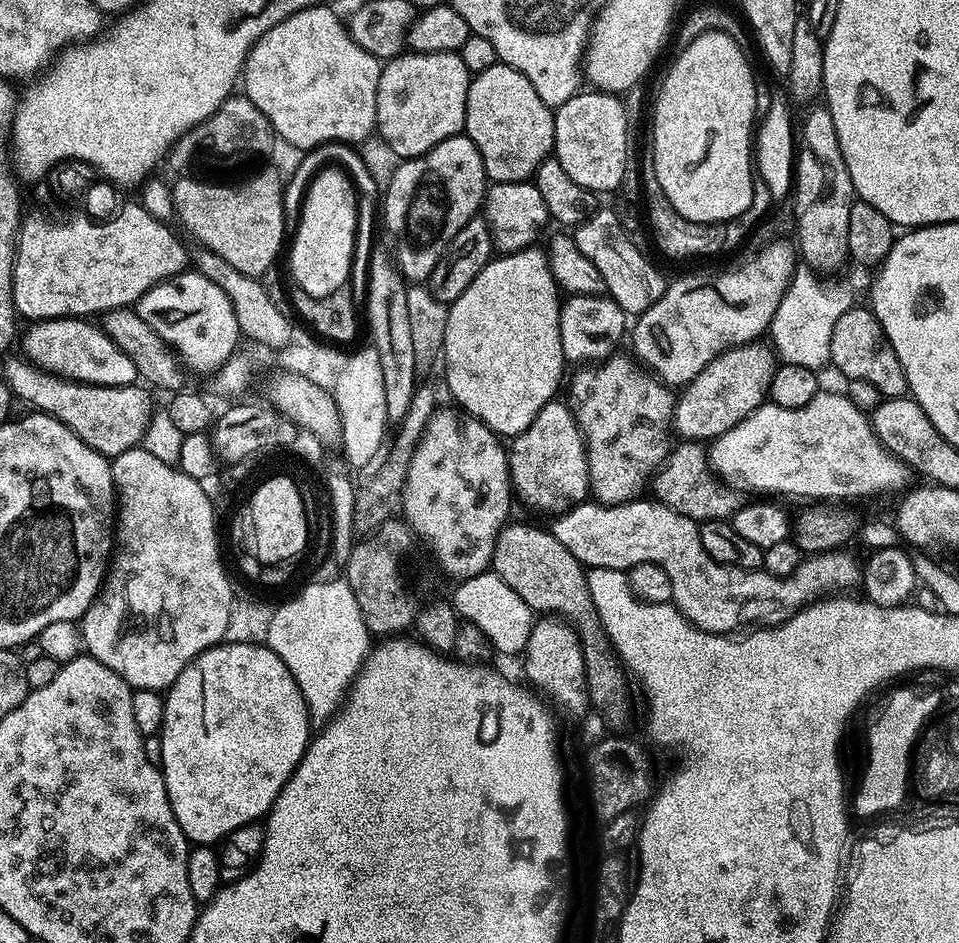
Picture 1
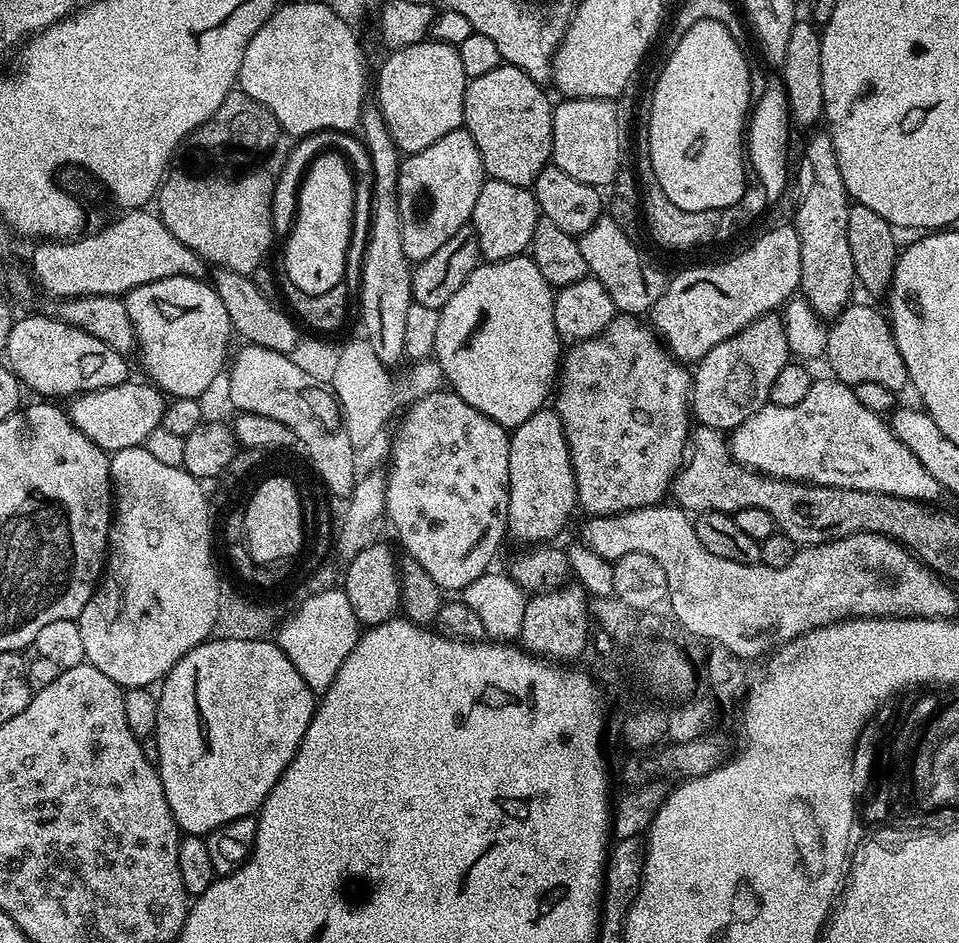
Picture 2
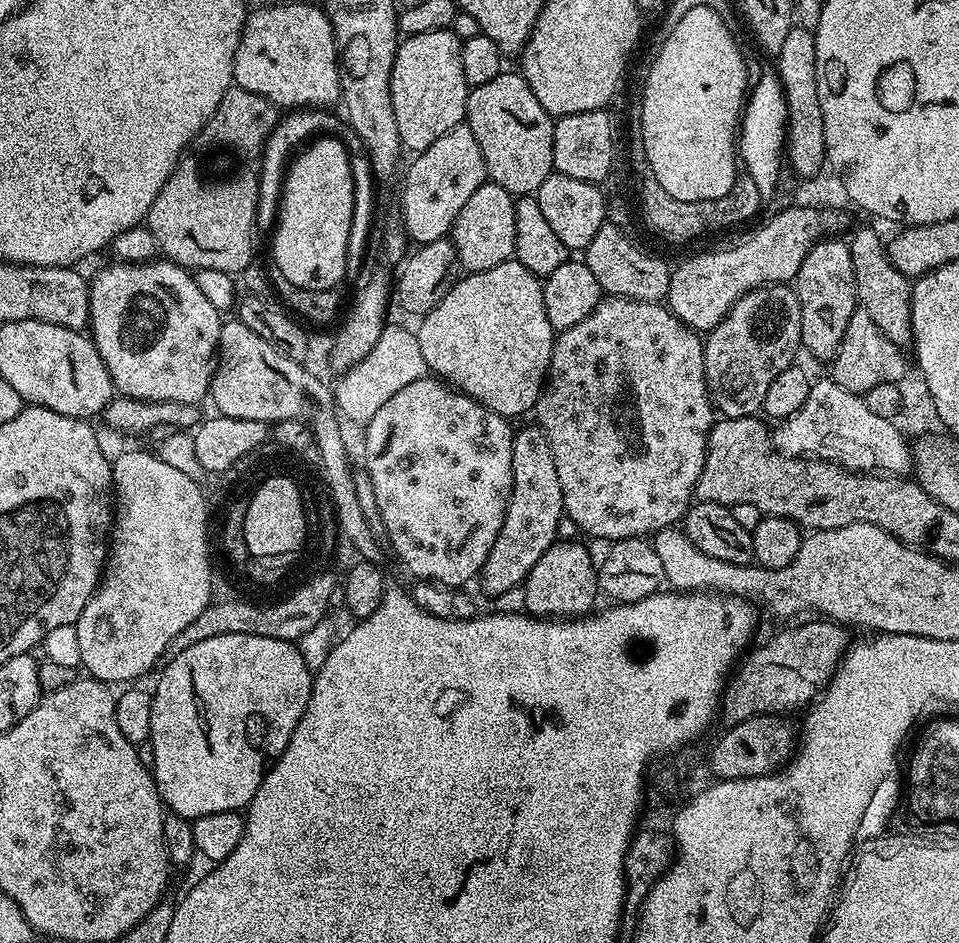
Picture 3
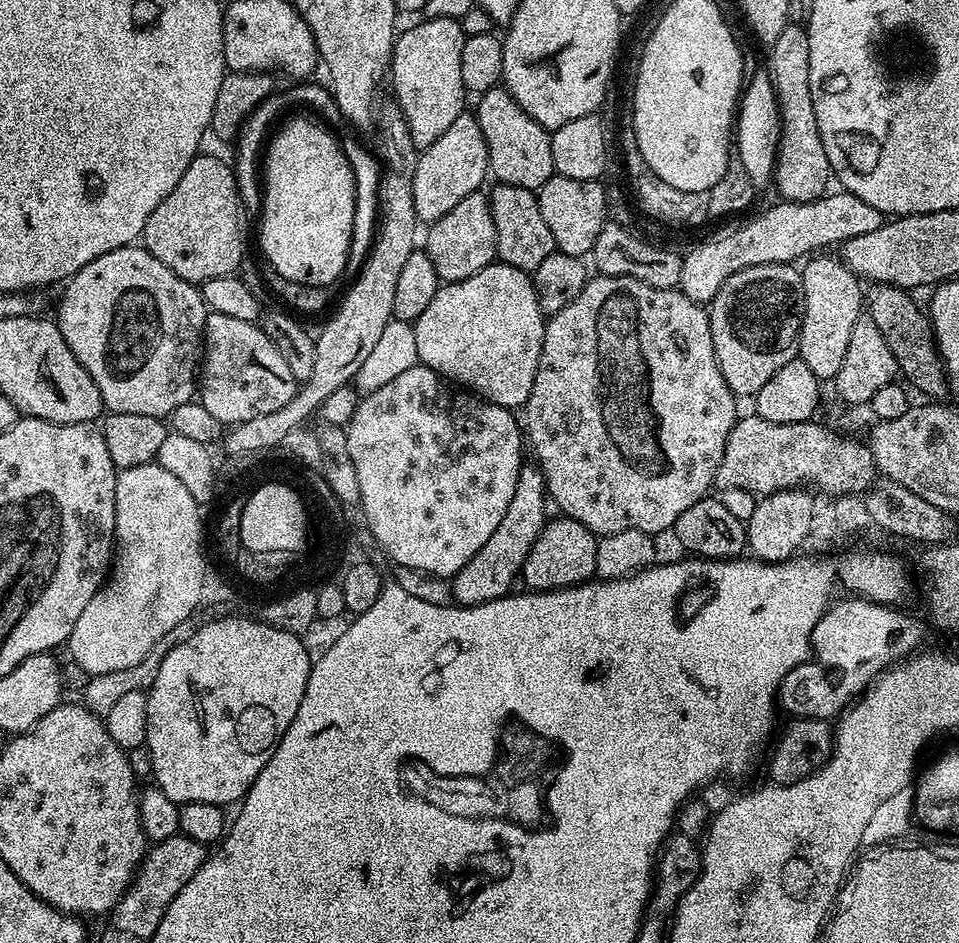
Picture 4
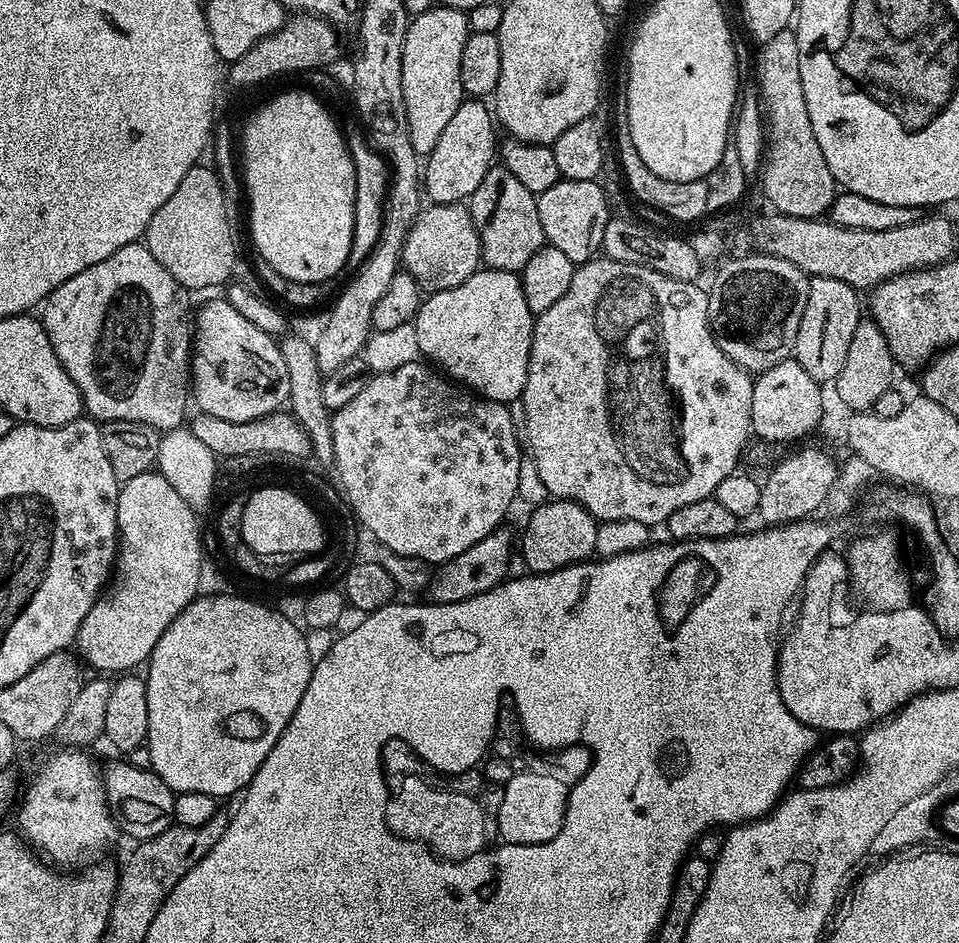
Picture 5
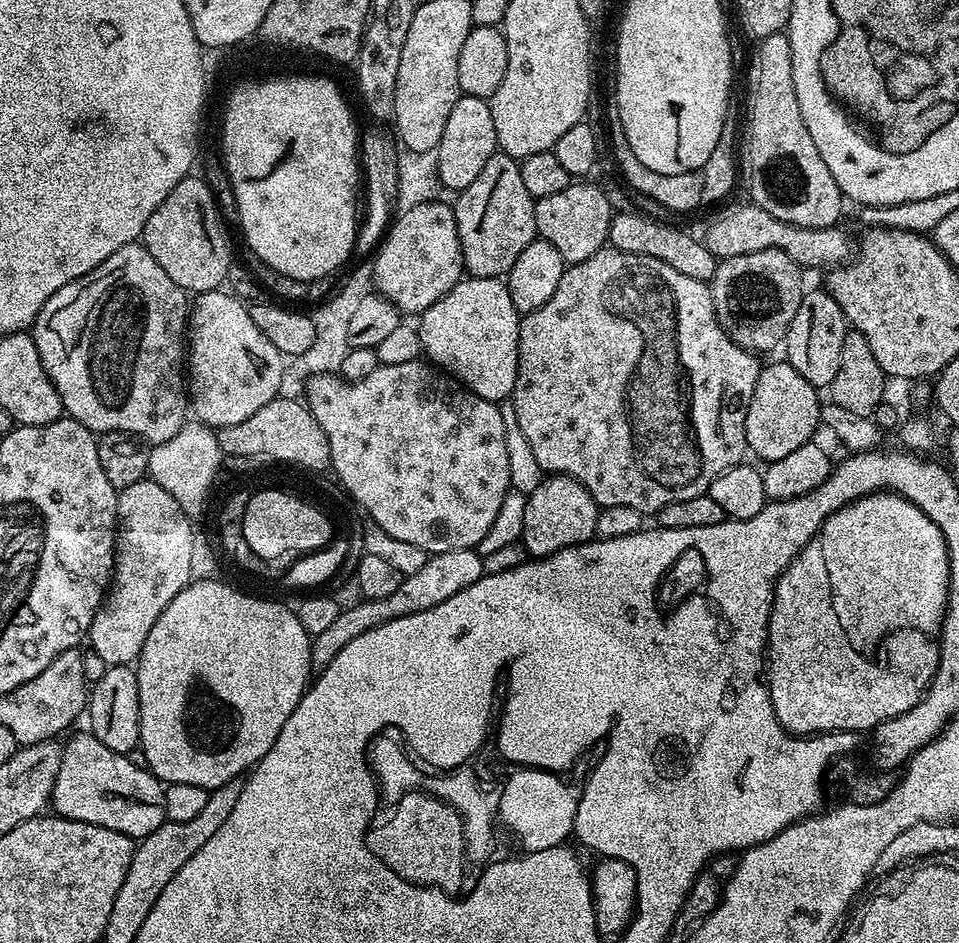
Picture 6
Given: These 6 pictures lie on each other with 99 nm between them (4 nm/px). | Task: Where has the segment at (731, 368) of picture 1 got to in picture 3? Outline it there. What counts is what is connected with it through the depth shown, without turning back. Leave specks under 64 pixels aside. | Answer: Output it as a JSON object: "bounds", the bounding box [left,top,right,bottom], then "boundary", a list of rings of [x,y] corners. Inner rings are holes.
{"bounds":[704,284,802,418],"boundary":[[[763,284],[742,294],[704,340],[704,377],[713,409],[724,418],[759,413],[770,382],[782,370],[793,367],[796,352],[802,347],[801,334],[802,310],[795,287]]]}

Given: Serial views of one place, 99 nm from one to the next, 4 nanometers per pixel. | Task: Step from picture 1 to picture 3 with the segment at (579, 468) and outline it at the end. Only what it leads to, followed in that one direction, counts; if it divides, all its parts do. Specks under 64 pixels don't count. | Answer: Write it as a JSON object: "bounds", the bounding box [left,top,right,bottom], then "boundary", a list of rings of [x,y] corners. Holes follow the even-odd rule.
{"bounds":[478,427,565,598],"boundary":[[[531,427],[521,432],[519,429],[512,437],[512,492],[508,495],[508,509],[478,577],[478,585],[489,598],[515,593],[523,585],[530,570],[534,570],[534,562],[556,543],[565,519],[562,482],[558,482],[558,470],[554,470],[550,442],[546,442],[540,427]]]}

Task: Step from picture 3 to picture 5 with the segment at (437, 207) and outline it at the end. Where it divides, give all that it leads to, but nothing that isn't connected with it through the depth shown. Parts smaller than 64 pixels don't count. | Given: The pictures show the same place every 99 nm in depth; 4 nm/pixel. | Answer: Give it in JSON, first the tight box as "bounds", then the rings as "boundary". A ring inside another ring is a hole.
{"bounds":[422,98,498,204],"boundary":[[[480,98],[464,99],[458,106],[458,111],[450,117],[450,123],[445,126],[434,150],[427,156],[422,168],[422,192],[431,203],[459,204],[467,201],[474,194],[474,190],[478,190],[478,182],[482,182],[482,178],[486,178],[486,174],[493,168],[498,156],[498,124],[494,119],[493,109],[484,104],[487,103]]]}

